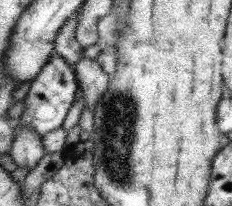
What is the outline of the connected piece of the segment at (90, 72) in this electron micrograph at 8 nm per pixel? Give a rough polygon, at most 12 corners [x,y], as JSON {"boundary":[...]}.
{"boundary":[[93,59],[73,66],[82,104],[93,112],[108,75]]}

